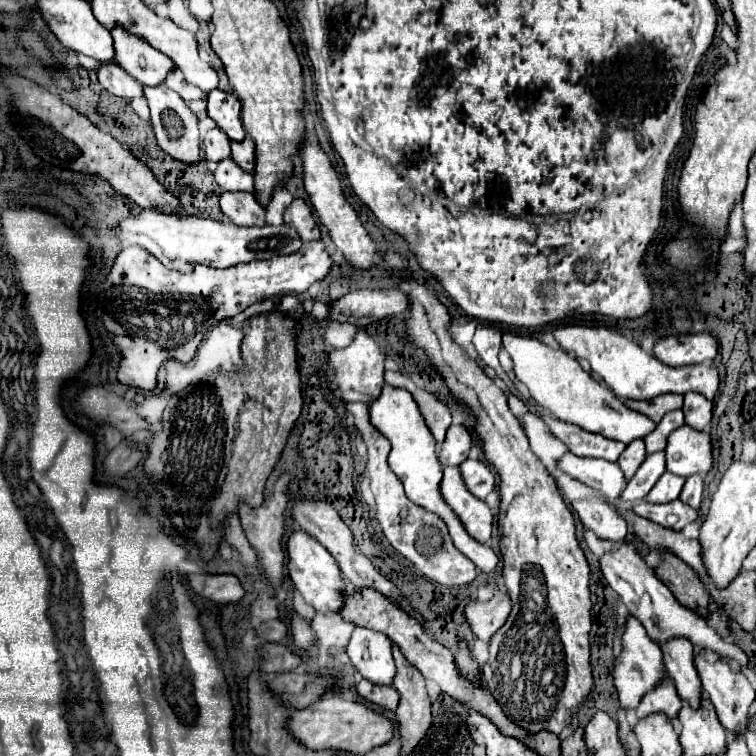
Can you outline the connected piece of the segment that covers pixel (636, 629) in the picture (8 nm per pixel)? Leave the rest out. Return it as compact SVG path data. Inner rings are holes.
M628 618L628 626L622 634L622 654L616 658L616 668L614 668L614 686L620 696L620 708L624 710L636 710L640 704L642 696L650 690L654 690L662 680L664 680L664 660L662 660L662 650L658 644L654 644L644 626L636 618Z

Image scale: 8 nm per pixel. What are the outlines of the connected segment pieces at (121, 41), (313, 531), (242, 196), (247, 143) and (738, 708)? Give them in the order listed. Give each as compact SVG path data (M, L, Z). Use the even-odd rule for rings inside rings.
M114 26L112 38L114 38L116 62L128 74L132 74L144 86L156 86L164 82L166 74L174 66L166 54L154 50L146 40L142 40L136 34L130 34L124 26Z
M296 500L294 502L294 508L292 508L292 516L294 516L294 522L298 522L312 538L316 538L324 548L328 548L328 552L336 558L344 578L348 584L354 584L356 590L362 590L362 588L374 588L378 592L382 592L384 596L388 596L390 600L394 600L396 604L400 604L402 600L402 594L398 592L398 588L386 580L376 568L374 564L370 562L368 556L364 556L360 550L356 550L354 546L354 536L350 532L350 528L344 524L344 520L340 518L340 514L328 504L328 502L308 502L308 500Z
M222 192L220 208L236 226L266 226L266 208L260 202L256 202L254 194L248 194L248 192Z
M244 138L242 142L232 142L232 158L236 160L236 164L246 170L246 172L254 172L256 166L256 146L252 138Z
M696 656L696 668L698 668L698 674L700 674L700 680L702 680L702 688L706 690L710 702L714 704L716 708L716 714L718 714L718 720L720 724L732 734L732 736L740 736L748 730L748 720L750 720L750 704L754 702L754 690L752 686L748 684L746 676L742 672L732 672L728 662L724 660L718 660L714 664L710 664L708 660Z

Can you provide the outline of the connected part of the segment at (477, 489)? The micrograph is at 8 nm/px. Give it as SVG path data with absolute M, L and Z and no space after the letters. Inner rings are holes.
M466 460L466 462L462 462L460 472L462 472L466 488L476 498L484 500L494 490L494 484L496 484L494 474L492 474L492 470L484 462L480 462L480 460Z

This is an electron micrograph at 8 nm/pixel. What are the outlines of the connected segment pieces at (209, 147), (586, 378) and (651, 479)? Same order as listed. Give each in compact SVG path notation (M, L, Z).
M214 128L204 136L204 154L210 162L220 162L230 156L230 138L220 130Z
M510 332L504 334L502 346L514 360L516 378L524 382L532 398L542 408L548 408L556 418L624 444L630 444L636 438L644 438L656 428L656 424L648 416L630 410L614 396L610 388L600 386L588 372L582 370L576 358L568 356L564 350L554 350L544 342L540 342L538 338L516 336Z
M654 452L652 456L646 456L646 462L638 468L638 472L626 484L622 492L622 500L628 500L628 502L642 500L664 472L666 472L664 452Z

